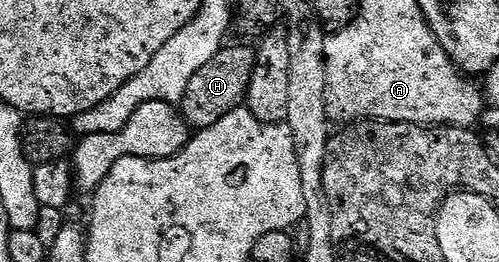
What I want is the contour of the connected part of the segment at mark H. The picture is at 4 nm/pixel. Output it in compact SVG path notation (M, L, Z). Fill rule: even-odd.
M224 45L223 49L217 52L217 56L213 56L213 60L209 60L209 64L204 64L193 76L193 80L189 80L189 88L185 88L185 96L181 103L188 126L212 126L217 120L221 120L221 116L244 105L249 80L255 67L255 50L252 47L231 45Z

